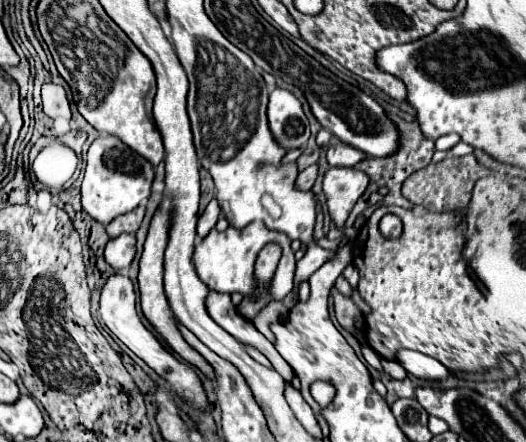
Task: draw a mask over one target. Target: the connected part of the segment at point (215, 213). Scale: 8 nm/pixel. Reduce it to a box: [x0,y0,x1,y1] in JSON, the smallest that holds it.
[197,199,221,237]

